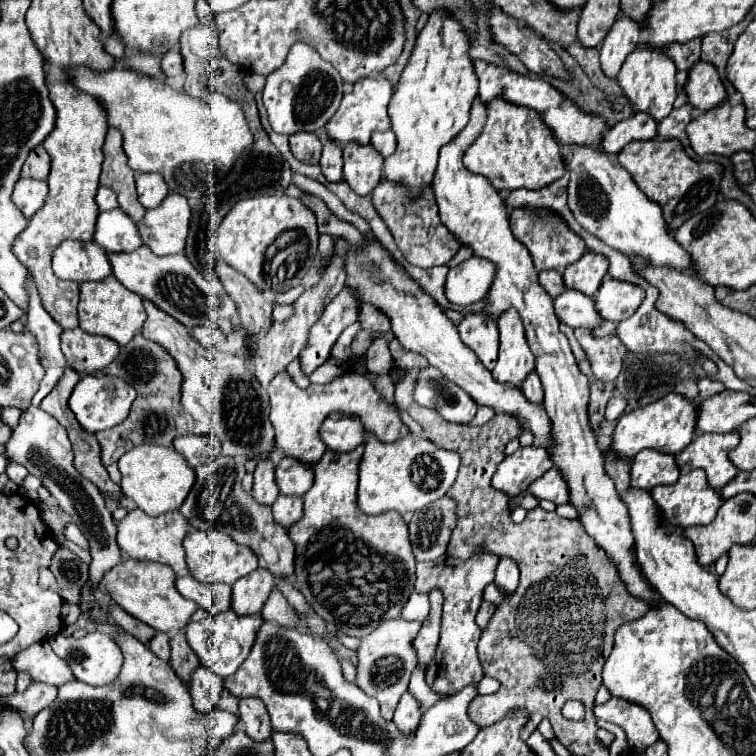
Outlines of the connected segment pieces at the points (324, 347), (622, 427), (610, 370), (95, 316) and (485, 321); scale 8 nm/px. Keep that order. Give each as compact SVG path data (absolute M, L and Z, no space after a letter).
M343 289L323 311L321 319L311 327L307 345L299 353L301 371L309 377L319 365L323 365L331 357L331 347L339 339L345 327L357 321L357 305L353 293Z
M669 393L667 397L647 407L621 415L617 421L617 429L613 431L609 451L619 459L633 459L641 449L657 449L667 455L677 455L693 439L695 421L697 421L697 407L691 405L691 401L687 401L685 397Z
M575 329L575 337L591 361L591 369L601 381L615 381L627 357L625 345L617 339L595 339L589 329Z
M113 275L103 279L103 281L93 281L93 283L81 283L81 301L79 301L79 327L91 335L103 335L119 343L119 347L127 345L135 333L141 331L147 313L143 307L143 299L123 287Z
M483 313L467 315L459 325L461 341L479 357L485 369L493 369L497 363L497 349L499 349L499 331L493 319L485 317Z

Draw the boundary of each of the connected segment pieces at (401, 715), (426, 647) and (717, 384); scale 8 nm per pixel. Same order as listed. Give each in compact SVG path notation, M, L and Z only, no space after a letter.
M405 691L395 709L393 721L403 733L413 733L419 725L419 719L421 719L421 705L409 691Z
M431 591L429 593L429 601L431 601L429 615L423 621L423 627L421 627L419 635L413 641L413 645L415 645L415 649L419 653L419 663L423 663L423 665L427 665L433 659L433 653L437 649L437 643L439 643L441 607L443 607L443 595L441 595L441 591Z
M705 377L699 381L699 395L697 397L697 402L701 402L713 395L720 393L725 390L725 385L721 385L721 381L717 381L713 377Z

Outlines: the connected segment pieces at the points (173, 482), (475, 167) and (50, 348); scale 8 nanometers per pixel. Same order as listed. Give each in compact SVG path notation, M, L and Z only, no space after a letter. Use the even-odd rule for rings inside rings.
M161 445L133 447L119 459L119 471L123 475L121 481L123 495L129 501L133 501L133 505L137 505L141 511L153 517L179 509L195 483L195 471L187 465L185 457L181 457L181 453L177 453L173 447Z
M493 99L487 105L487 121L481 135L465 151L463 163L469 171L487 177L493 187L501 193L513 189L543 189L545 185L557 181L565 173L565 165L549 127L537 117L533 109L513 105L503 99Z
M29 275L29 315L27 315L27 329L37 337L39 341L39 357L41 357L41 365L45 367L45 377L39 385L39 391L33 397L31 404L38 407L43 399L47 397L53 387L57 385L57 381L61 379L63 371L65 371L65 355L59 347L59 335L61 335L61 325L57 321L53 321L53 317L43 309L33 277Z

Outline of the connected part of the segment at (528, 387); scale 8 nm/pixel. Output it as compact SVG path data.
M531 373L527 377L527 381L523 383L523 395L529 403L543 403L543 387L541 387L541 381L537 377L537 373Z

